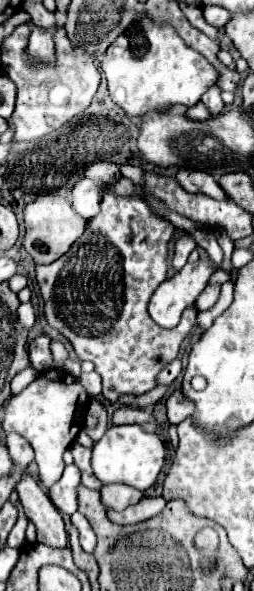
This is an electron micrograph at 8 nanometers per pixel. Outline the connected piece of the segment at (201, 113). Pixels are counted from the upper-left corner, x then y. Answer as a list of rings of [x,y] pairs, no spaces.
[[[197,102],[195,106],[189,108],[187,116],[193,118],[193,120],[209,120],[211,118],[211,112],[209,112],[209,108],[203,102]]]

